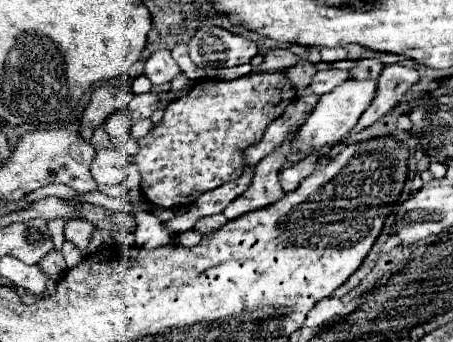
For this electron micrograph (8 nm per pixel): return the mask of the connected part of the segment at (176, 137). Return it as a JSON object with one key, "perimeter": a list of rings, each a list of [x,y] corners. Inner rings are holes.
{"perimeter":[[[270,48],[260,54],[264,56],[264,62],[260,66],[254,66],[250,76],[232,82],[196,82],[186,96],[168,104],[168,108],[164,110],[164,120],[154,130],[150,130],[146,138],[140,140],[140,152],[134,156],[134,160],[142,172],[142,194],[148,202],[160,208],[190,204],[200,194],[240,178],[244,170],[244,148],[260,142],[260,136],[264,136],[264,128],[268,128],[270,120],[276,120],[276,116],[284,114],[284,108],[296,98],[296,88],[284,70],[296,66],[300,58],[286,48]]]}

